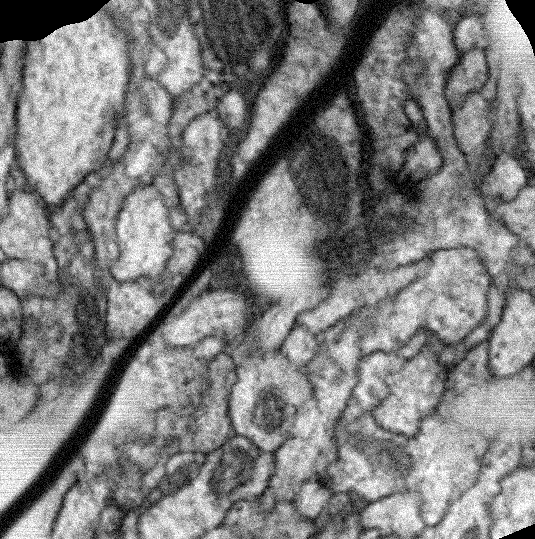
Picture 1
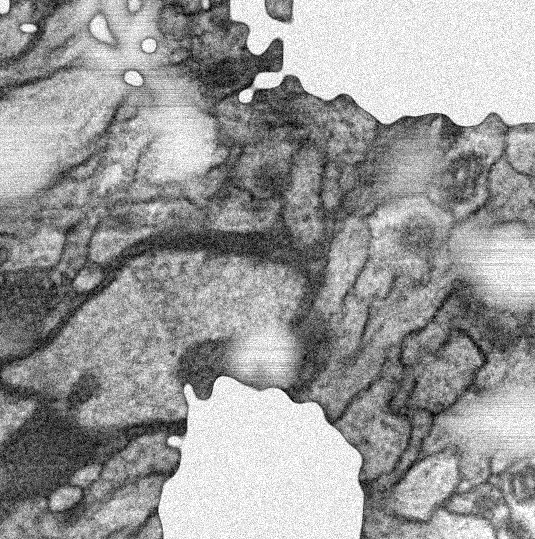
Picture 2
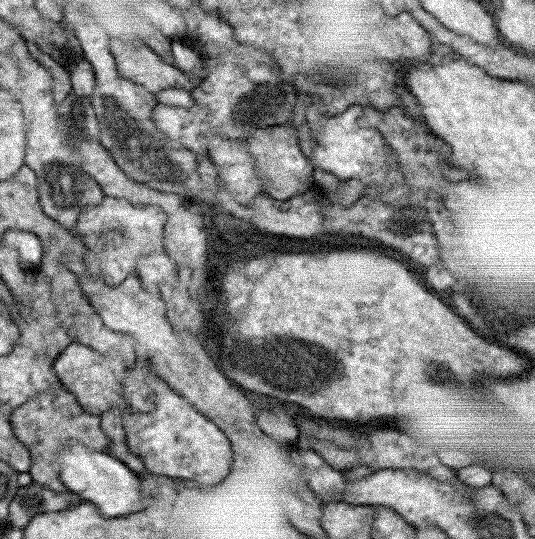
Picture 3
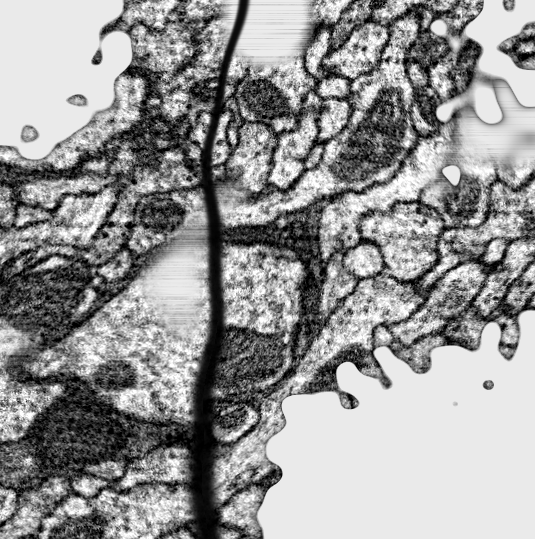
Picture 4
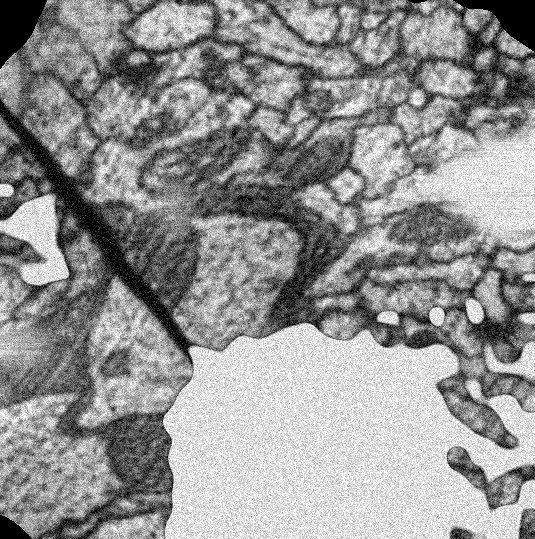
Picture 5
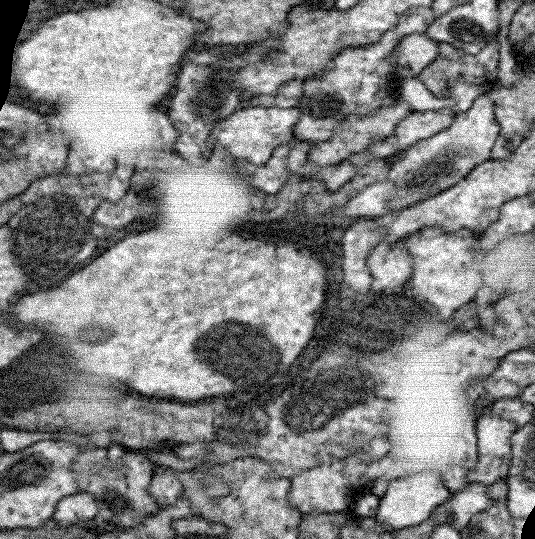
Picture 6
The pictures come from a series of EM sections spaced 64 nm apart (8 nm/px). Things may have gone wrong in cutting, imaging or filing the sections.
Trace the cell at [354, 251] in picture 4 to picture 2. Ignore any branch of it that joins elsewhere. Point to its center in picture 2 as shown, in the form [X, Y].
[374, 283]

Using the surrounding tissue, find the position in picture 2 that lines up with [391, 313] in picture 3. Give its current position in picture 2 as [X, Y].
[133, 312]

